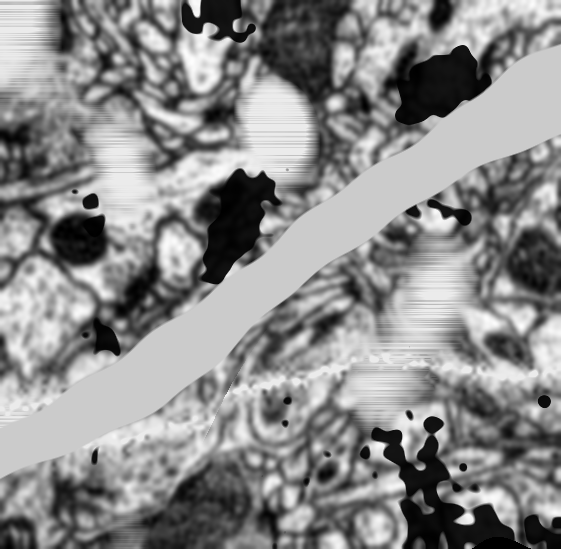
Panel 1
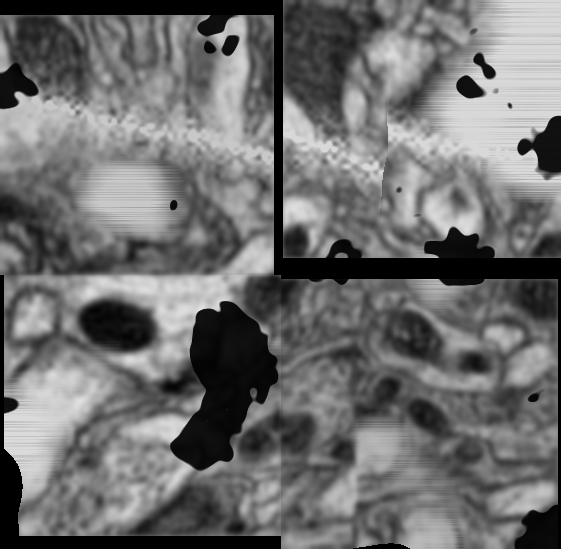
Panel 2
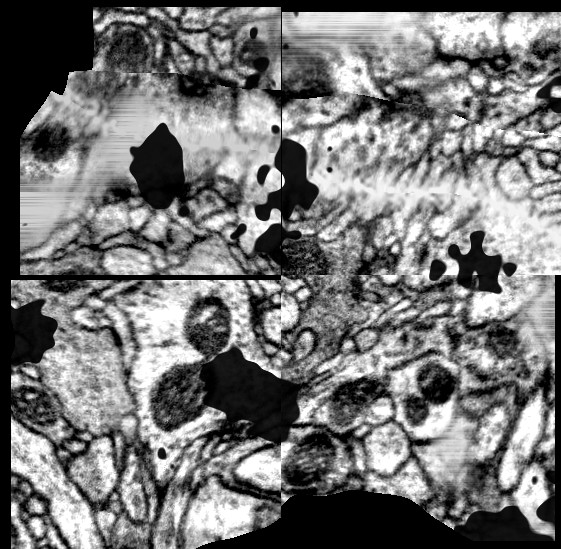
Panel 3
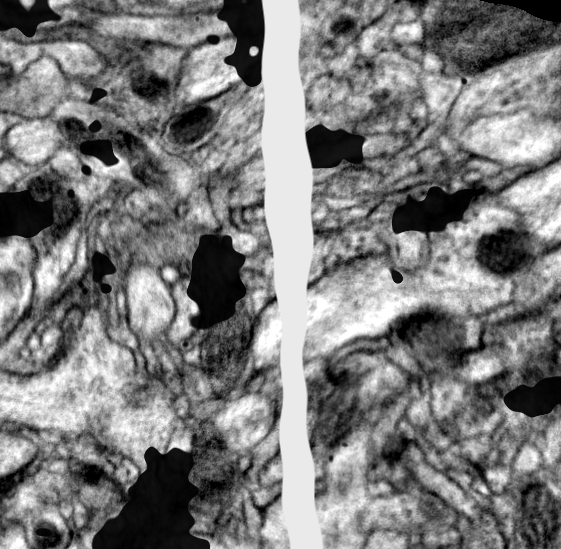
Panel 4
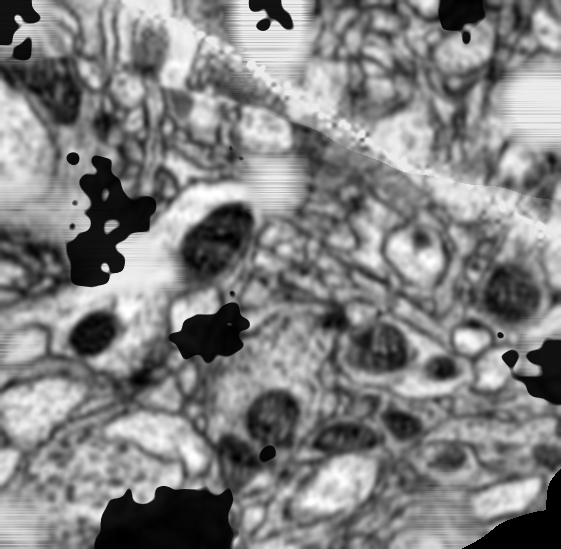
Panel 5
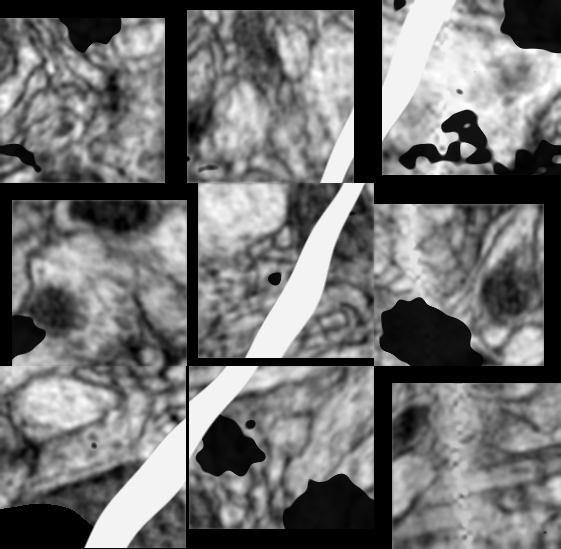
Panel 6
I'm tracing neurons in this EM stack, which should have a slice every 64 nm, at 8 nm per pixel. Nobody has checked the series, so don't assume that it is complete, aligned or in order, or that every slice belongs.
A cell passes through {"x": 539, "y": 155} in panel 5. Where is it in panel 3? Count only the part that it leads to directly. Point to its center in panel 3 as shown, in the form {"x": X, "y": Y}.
{"x": 300, "y": 459}

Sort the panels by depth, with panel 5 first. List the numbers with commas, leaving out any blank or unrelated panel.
5, 2, 1, 4, 6, 3

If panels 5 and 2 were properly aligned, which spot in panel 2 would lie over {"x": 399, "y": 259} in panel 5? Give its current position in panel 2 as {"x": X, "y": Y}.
{"x": 436, "y": 221}

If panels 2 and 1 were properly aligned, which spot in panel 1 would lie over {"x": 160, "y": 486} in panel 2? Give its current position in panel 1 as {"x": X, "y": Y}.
{"x": 161, "y": 490}

